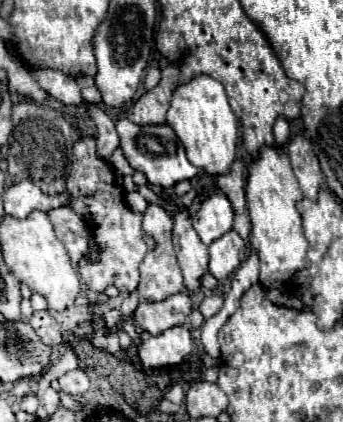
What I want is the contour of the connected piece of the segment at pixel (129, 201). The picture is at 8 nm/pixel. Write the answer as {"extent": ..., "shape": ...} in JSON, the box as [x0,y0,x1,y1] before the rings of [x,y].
{"extent":[126,193,148,213],"shape":[[[126,193],[126,205],[136,213],[144,213],[148,207],[146,199],[140,193]]]}

